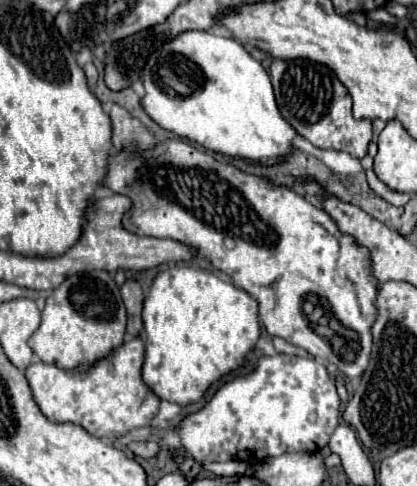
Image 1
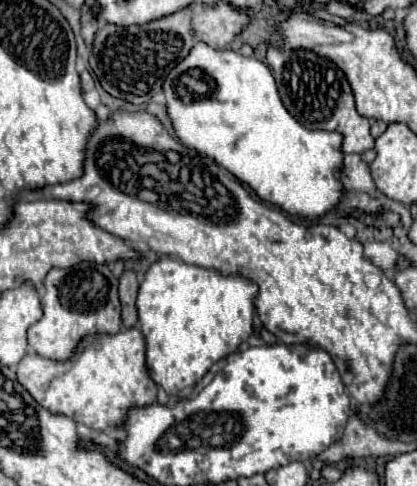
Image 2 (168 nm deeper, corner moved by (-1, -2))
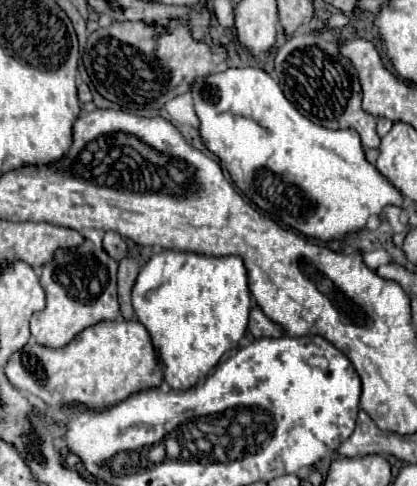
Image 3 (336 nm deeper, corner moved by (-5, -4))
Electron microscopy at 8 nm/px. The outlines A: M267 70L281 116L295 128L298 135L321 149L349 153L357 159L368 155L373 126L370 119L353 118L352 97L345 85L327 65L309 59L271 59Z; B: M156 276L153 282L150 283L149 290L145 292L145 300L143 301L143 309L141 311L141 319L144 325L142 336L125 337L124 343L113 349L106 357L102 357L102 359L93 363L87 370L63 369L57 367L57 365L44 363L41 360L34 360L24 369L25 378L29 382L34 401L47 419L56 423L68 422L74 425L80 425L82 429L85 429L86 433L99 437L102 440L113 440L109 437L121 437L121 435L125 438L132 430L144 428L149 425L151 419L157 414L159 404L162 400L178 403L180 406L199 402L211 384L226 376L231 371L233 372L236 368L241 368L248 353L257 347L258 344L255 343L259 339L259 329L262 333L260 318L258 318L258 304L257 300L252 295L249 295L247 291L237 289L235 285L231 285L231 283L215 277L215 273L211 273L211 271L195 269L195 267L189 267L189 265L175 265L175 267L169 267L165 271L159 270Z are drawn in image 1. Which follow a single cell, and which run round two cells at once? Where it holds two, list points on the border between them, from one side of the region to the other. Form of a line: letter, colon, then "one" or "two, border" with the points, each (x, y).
A: one
B: two, border (142, 336), (144, 356), (141, 377), (162, 399)

